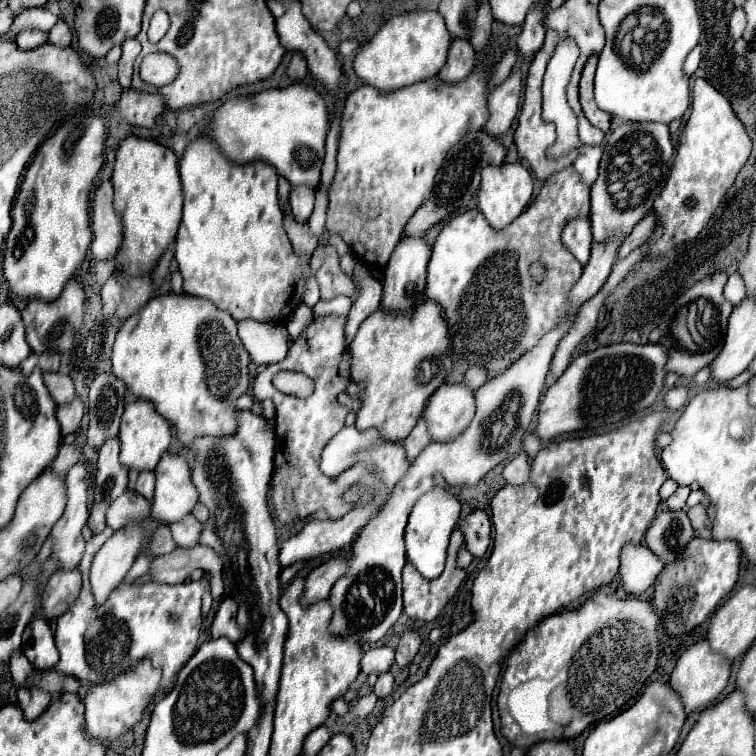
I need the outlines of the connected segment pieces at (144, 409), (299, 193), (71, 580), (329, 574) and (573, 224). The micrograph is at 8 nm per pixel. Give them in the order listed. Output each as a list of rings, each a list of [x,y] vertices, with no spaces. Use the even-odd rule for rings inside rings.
[[[134,401],[128,403],[122,415],[120,423],[120,435],[118,435],[122,449],[120,449],[120,459],[122,465],[128,469],[138,469],[138,471],[154,471],[160,455],[168,449],[170,439],[172,439],[172,427],[162,419],[150,401]]]
[[[308,187],[294,189],[290,193],[290,207],[292,207],[294,219],[298,223],[306,223],[314,209],[314,189],[308,189]]]
[[[58,569],[48,581],[48,587],[46,587],[48,593],[44,591],[42,595],[44,615],[52,619],[66,613],[74,605],[74,599],[78,597],[80,587],[82,587],[82,581],[80,581],[78,569],[70,569],[70,571]]]
[[[350,555],[346,559],[328,559],[322,565],[318,565],[308,577],[306,577],[306,587],[304,587],[304,595],[302,595],[302,603],[308,607],[310,603],[318,603],[322,599],[328,599],[330,589],[334,587],[334,583],[346,575],[348,571],[348,561]]]
[[[584,217],[572,219],[564,225],[562,231],[562,245],[582,263],[586,265],[590,259],[590,247],[592,247],[592,233],[590,233],[590,221]]]

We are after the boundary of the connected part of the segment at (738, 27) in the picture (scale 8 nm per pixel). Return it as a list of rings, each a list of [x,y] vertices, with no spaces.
[[[736,9],[736,11],[732,13],[732,19],[730,19],[730,35],[732,35],[734,41],[742,37],[744,27],[746,27],[746,15],[744,15],[742,9]]]

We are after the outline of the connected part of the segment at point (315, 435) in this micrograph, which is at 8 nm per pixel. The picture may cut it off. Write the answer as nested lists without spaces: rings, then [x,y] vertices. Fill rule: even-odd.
[[[316,317],[302,331],[302,335],[292,341],[288,355],[282,363],[268,365],[252,383],[252,395],[256,401],[272,399],[276,409],[276,453],[274,453],[274,473],[270,479],[272,507],[274,515],[282,523],[292,523],[294,519],[306,519],[316,511],[324,511],[328,519],[344,517],[352,507],[364,505],[374,499],[376,491],[382,487],[374,481],[366,467],[354,467],[330,479],[318,471],[318,459],[322,447],[344,427],[344,419],[350,413],[346,405],[340,405],[336,397],[344,393],[352,381],[350,377],[350,353],[344,337],[346,317]],[[278,371],[300,371],[314,381],[314,393],[306,399],[284,395],[272,385],[272,377]]]

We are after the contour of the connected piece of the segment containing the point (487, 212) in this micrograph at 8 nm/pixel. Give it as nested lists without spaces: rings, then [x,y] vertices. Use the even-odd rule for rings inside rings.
[[[502,163],[500,167],[486,167],[486,171],[482,171],[482,183],[478,191],[478,209],[482,209],[482,215],[490,223],[490,227],[504,229],[526,209],[532,197],[532,187],[534,177],[520,163]]]

